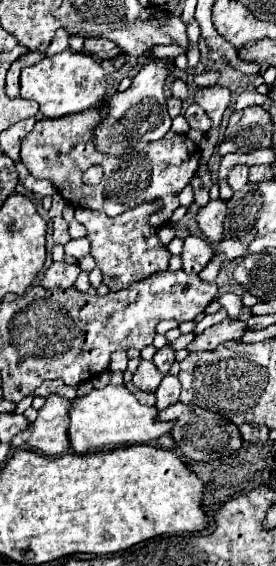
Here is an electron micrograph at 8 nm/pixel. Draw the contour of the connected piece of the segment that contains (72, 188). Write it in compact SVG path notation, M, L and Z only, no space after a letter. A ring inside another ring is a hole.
M102 100L98 106L80 112L80 116L64 116L64 120L38 120L32 132L22 140L22 162L34 178L50 180L62 198L76 208L92 208L106 212L108 216L118 216L128 208L144 202L160 202L160 208L152 214L150 224L162 226L170 220L172 212L180 206L178 192L194 178L200 166L200 148L188 136L168 132L156 142L138 142L130 152L122 156L110 156L96 148L94 128L96 116L104 116ZM100 164L104 168L104 178L98 186L86 186L82 182L82 172L90 166Z

